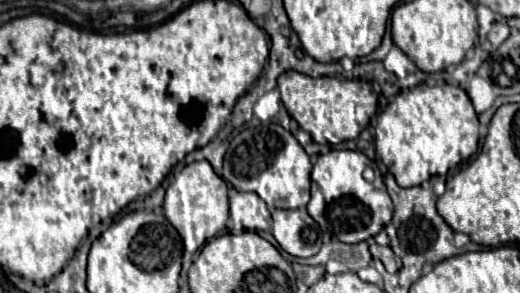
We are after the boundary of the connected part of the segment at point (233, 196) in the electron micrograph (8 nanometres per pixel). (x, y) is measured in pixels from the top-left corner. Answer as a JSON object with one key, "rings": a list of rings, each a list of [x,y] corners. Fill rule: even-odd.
{"rings":[[[229,188],[229,214],[235,230],[271,230],[267,204],[255,192]]]}

